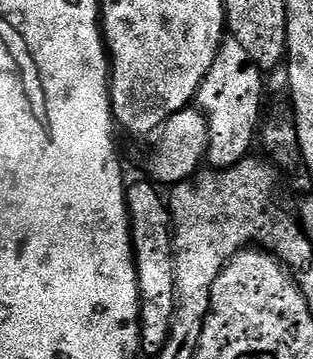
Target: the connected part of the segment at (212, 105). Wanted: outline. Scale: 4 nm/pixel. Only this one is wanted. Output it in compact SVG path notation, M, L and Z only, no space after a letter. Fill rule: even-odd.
M226 37L213 60L195 99L196 107L207 117L206 163L212 168L228 168L250 155L263 118L263 72L236 39Z

